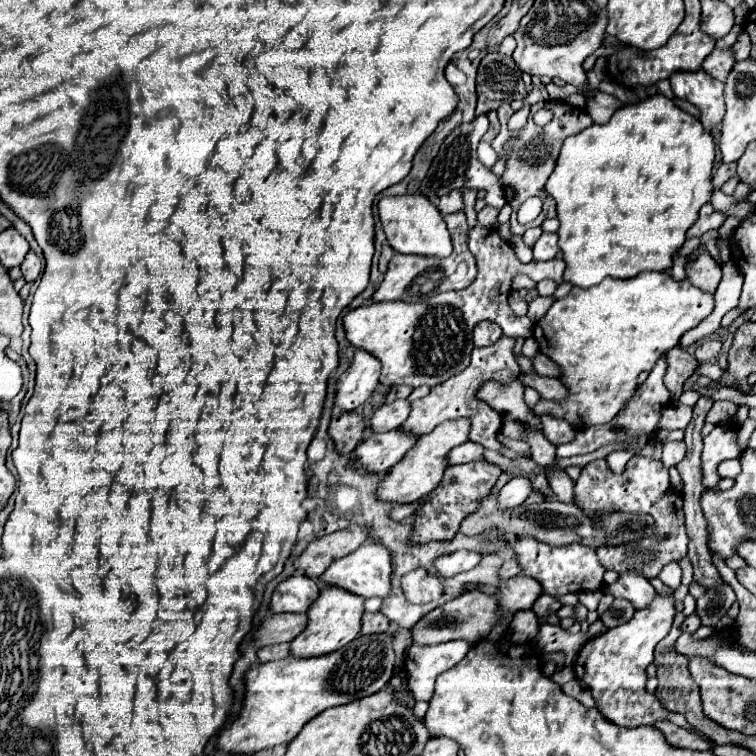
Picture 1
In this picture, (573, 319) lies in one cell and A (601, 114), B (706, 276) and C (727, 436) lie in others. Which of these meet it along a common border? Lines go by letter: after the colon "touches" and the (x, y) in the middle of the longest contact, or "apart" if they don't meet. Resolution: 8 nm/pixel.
A: apart
B: touches (699, 286)
C: apart

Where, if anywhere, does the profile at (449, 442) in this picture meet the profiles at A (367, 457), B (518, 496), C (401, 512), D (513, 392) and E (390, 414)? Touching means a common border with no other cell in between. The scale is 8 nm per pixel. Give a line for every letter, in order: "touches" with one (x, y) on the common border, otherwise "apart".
A: touches (406, 454)
B: apart
C: touches (408, 502)
D: apart
E: apart

